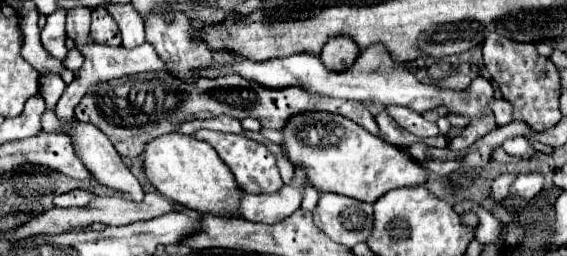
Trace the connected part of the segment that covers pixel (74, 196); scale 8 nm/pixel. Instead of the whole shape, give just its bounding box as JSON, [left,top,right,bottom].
[53,190,97,206]

